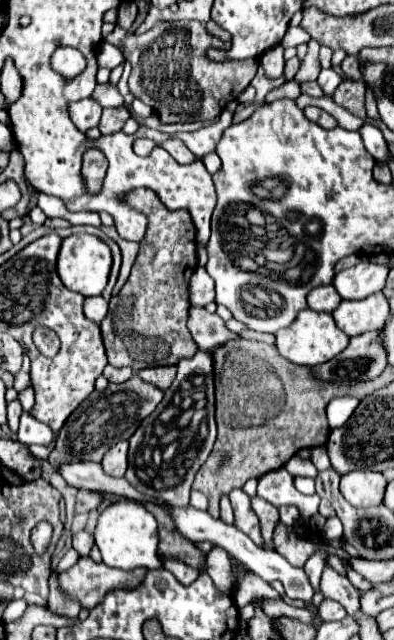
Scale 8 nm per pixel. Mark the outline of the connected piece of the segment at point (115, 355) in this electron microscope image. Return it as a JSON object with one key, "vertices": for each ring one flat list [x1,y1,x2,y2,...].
{"vertices":[[133,189,127,195,127,203,145,213,149,219,149,229,145,239,139,243,139,255,131,269,131,275,117,297,109,301,109,313,101,321,101,337,107,351,107,359,113,367,131,367,133,371,141,371,147,367,163,367,163,365,177,365,181,359,189,359,195,355,197,345,187,329,187,285,189,277,197,267,197,241,195,241,195,227,191,221,189,211,169,211,161,199,151,189]]}

